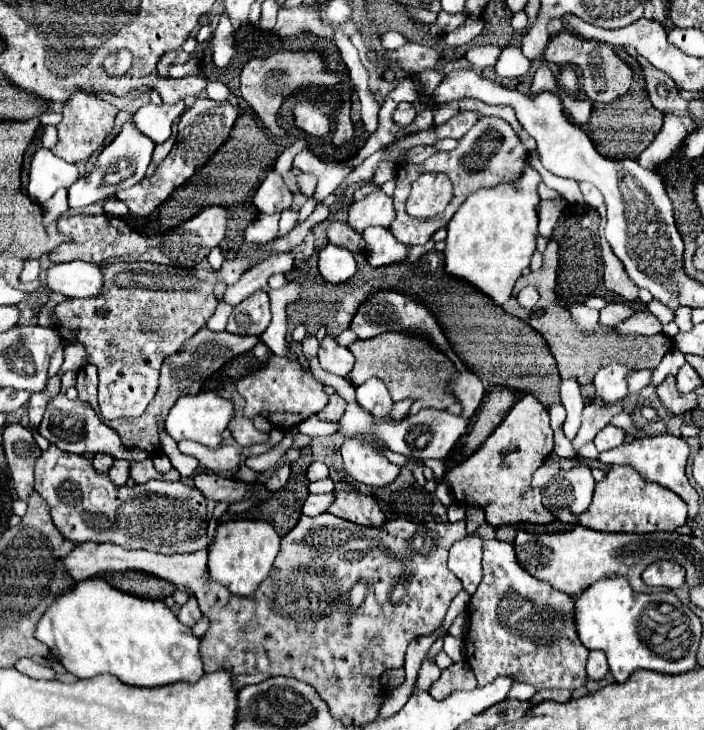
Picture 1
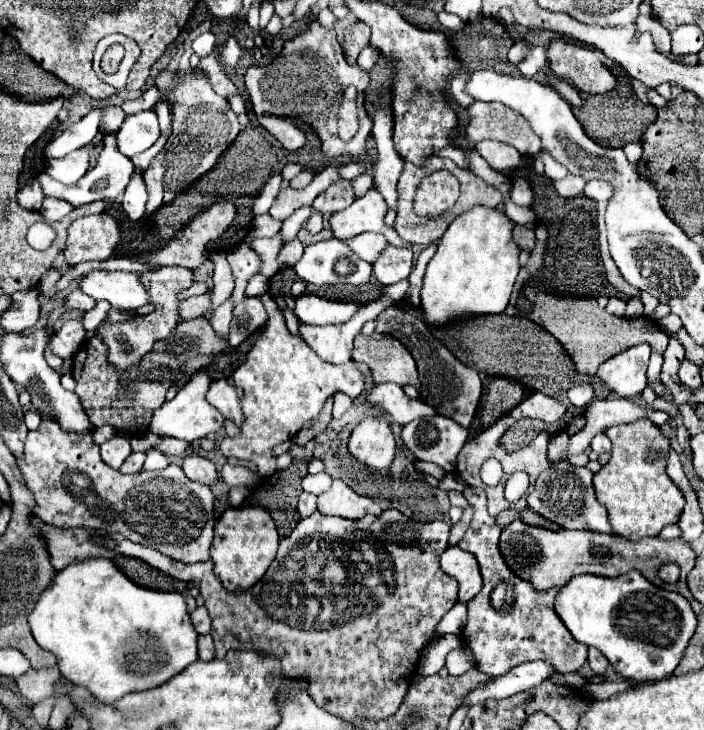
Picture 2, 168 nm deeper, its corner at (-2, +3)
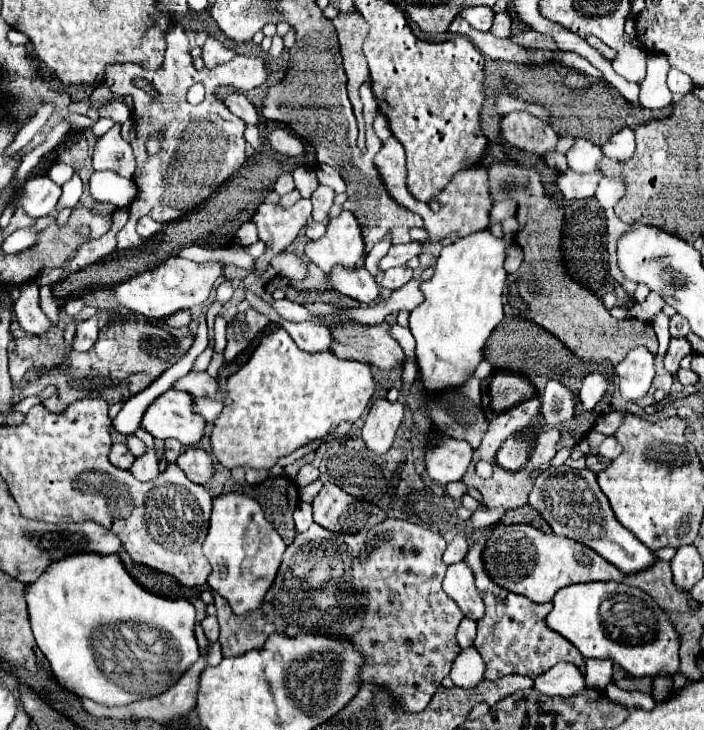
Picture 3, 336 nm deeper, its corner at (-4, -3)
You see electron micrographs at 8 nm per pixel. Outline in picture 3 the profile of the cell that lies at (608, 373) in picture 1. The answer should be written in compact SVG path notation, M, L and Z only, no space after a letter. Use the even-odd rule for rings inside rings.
M637 347L615 367L615 371L619 375L621 395L625 399L639 399L649 391L655 375L653 355L645 347Z

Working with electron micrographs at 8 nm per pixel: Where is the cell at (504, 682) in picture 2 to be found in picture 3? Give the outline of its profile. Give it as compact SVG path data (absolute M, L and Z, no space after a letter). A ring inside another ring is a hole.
M557 663L547 673L539 675L535 679L535 689L547 695L559 695L559 697L571 697L585 689L585 677L583 673L569 663Z

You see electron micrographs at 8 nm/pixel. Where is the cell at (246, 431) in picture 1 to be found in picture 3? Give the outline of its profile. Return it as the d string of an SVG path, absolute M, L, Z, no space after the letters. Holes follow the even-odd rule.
M191 369L185 377L181 377L173 383L173 389L185 391L193 397L205 397L205 393L215 393L217 387L219 387L217 381L213 377L209 377L207 371L195 371L195 369Z

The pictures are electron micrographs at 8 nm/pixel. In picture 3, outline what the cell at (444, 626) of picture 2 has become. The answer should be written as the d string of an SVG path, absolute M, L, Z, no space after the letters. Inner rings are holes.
M463 619L459 629L457 629L457 641L459 645L465 649L465 647L471 647L473 645L473 637L475 637L475 621L471 619Z

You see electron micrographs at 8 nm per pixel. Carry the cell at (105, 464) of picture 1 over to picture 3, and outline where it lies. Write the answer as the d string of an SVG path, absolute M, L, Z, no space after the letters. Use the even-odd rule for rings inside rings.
M115 443L113 449L111 449L109 459L111 459L111 463L113 463L115 467L119 467L119 469L129 469L129 467L133 465L133 461L135 461L135 457L131 455L131 451L127 449L125 443Z

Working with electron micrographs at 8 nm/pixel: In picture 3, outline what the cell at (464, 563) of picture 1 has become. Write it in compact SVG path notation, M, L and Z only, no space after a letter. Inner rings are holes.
M465 561L449 565L443 579L443 591L461 607L465 617L473 621L479 621L483 617L485 607L481 595L477 593L473 571L469 569L469 565L465 565Z

